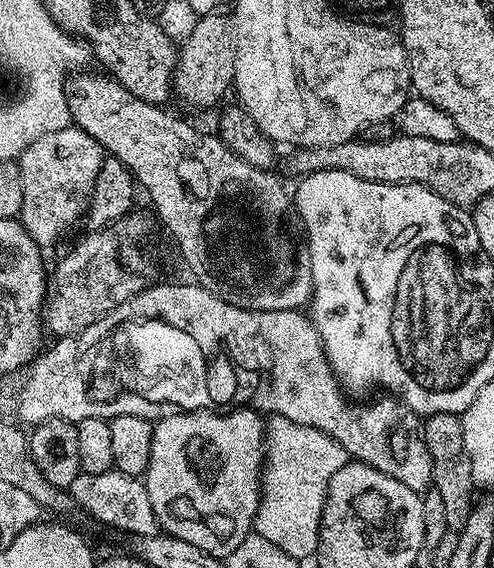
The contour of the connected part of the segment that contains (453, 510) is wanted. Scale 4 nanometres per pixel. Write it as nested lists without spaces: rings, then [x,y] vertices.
[[[442,412],[436,416],[428,416],[422,421],[423,441],[433,462],[433,478],[431,483],[441,494],[445,505],[445,522],[448,529],[459,533],[469,522],[469,514],[473,507],[471,495],[477,492],[473,482],[473,466],[469,462],[469,454],[465,454],[465,434],[462,419],[456,413]]]

